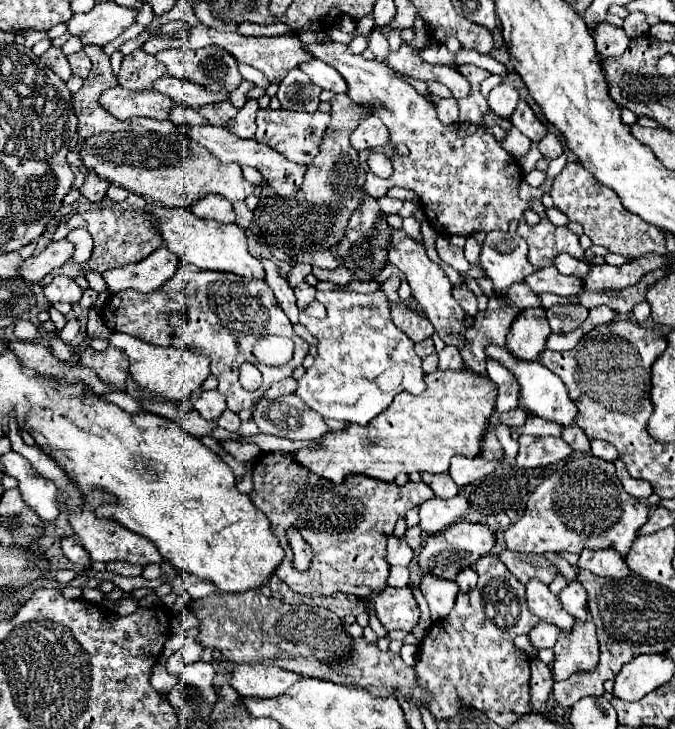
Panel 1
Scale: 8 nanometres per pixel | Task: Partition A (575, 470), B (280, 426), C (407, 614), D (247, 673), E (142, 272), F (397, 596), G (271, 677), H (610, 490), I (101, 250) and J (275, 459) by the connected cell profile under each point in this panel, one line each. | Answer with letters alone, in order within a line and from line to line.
A H
B
C F
D G
E
I
J

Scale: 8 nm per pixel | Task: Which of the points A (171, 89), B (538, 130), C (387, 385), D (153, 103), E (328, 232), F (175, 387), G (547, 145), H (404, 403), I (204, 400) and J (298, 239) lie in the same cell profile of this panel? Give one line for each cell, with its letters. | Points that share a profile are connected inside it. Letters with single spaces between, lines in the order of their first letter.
A
B
C
D
E J
F
G
H
I

